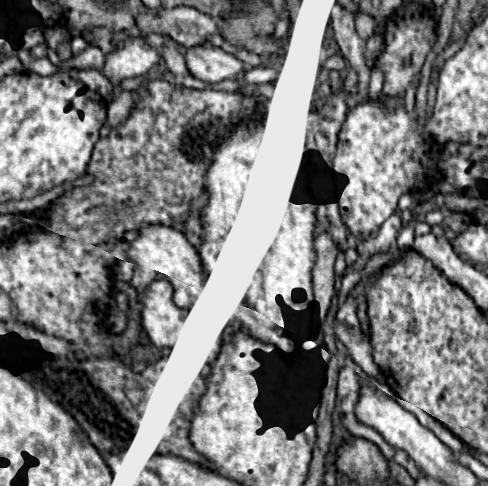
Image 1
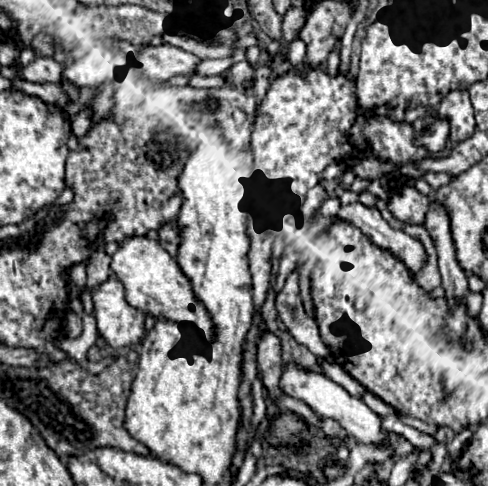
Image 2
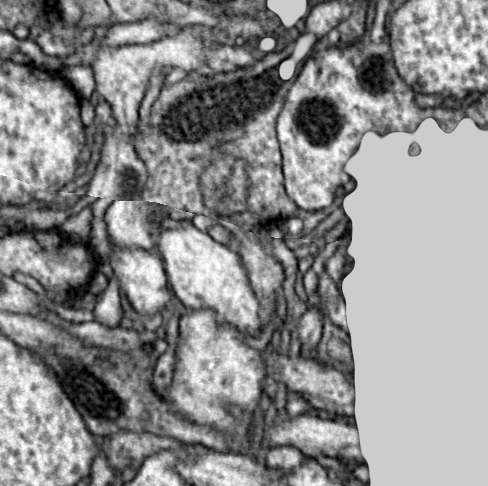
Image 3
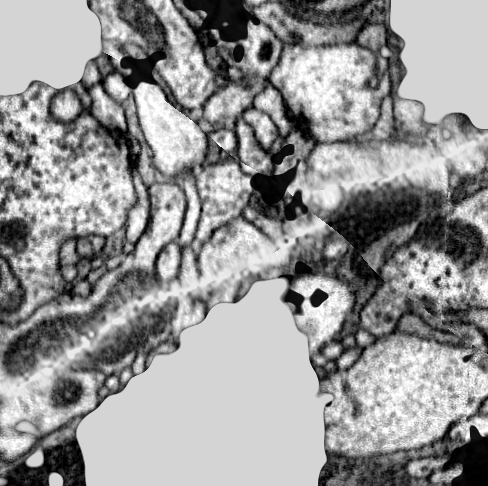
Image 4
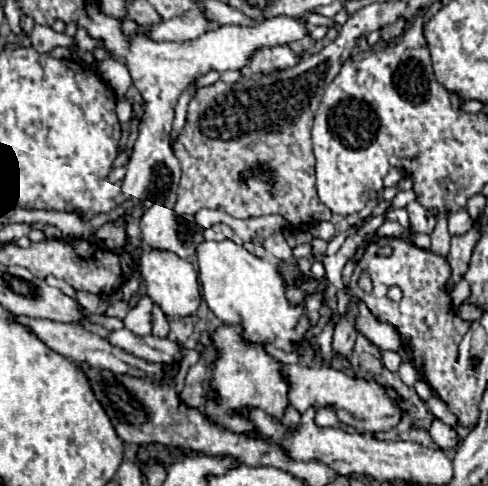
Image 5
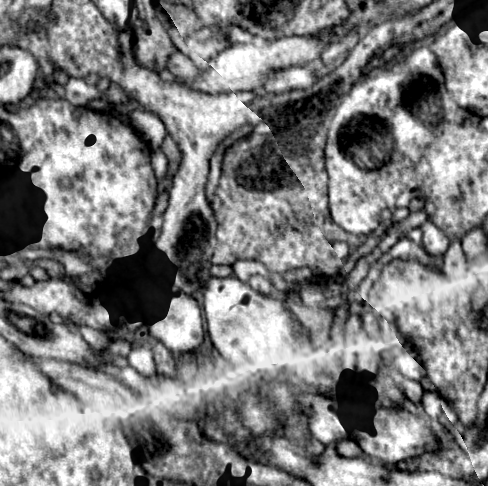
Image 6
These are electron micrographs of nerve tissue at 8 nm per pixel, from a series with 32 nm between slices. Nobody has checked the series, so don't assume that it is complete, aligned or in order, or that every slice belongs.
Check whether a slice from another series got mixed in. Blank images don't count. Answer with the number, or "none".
4

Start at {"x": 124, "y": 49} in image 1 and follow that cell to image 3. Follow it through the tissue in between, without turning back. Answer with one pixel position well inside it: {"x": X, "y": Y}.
{"x": 149, "y": 30}

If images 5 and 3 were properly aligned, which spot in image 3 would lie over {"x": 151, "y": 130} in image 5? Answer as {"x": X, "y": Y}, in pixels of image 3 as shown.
{"x": 116, "y": 134}

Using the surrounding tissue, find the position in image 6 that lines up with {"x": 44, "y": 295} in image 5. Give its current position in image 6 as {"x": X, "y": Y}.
{"x": 48, "y": 332}

